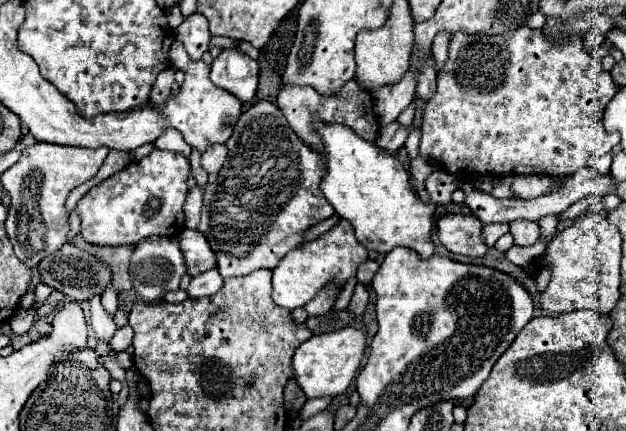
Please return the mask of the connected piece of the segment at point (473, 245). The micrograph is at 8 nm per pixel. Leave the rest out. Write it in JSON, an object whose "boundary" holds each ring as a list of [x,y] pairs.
{"boundary":[[[445,214],[437,220],[441,244],[453,252],[469,258],[481,258],[487,252],[487,244],[479,236],[483,230],[481,220],[473,214]]]}

